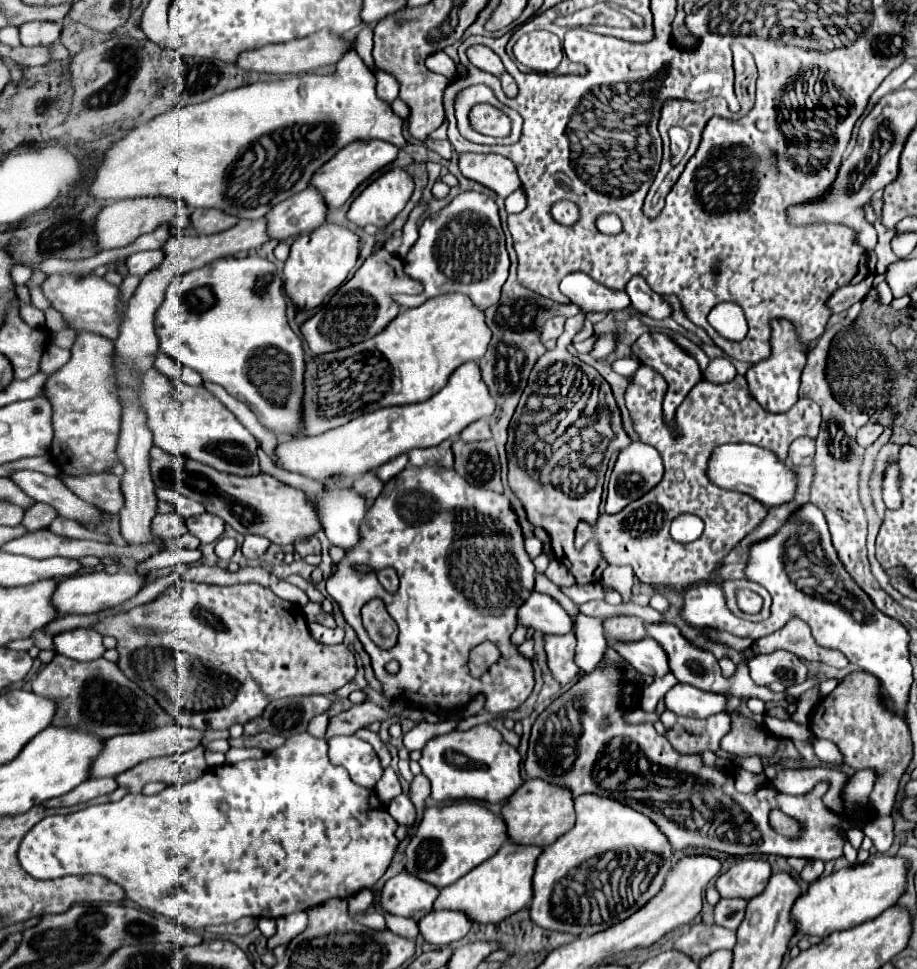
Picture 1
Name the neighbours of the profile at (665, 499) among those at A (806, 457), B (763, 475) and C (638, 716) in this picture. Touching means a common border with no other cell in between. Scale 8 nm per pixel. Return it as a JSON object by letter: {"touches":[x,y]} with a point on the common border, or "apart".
{"A":{"touches":[795,439]},"B":{"touches":[734,489]},"C":"apart"}

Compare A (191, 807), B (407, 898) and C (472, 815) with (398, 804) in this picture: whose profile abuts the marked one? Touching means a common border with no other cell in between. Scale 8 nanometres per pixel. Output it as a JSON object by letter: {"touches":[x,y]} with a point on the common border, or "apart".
{"A":{"touches":[392,817]},"B":"apart","C":{"touches":[416,825]}}

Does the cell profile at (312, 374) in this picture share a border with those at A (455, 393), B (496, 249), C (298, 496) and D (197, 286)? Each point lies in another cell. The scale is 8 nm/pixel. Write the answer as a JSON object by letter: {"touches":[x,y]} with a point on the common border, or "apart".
{"A":{"touches":[392,405]},"B":{"touches":[447,293]},"C":"apart","D":{"touches":[303,395]}}

